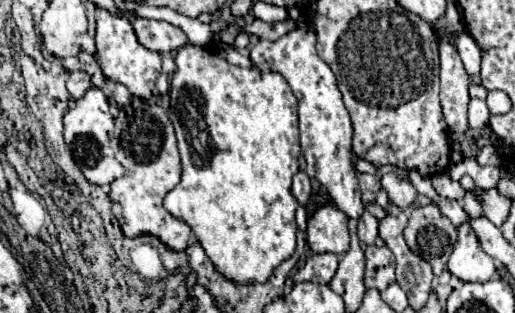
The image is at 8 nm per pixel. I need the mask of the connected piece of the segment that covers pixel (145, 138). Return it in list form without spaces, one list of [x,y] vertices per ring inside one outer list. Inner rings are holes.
[[[132,97],[128,107],[120,109],[116,117],[116,133],[120,139],[120,149],[126,155],[124,167],[130,171],[128,177],[120,177],[110,185],[112,213],[118,219],[126,237],[136,237],[140,233],[150,233],[160,237],[174,251],[184,251],[188,247],[190,227],[168,213],[162,205],[164,195],[180,183],[182,167],[176,147],[174,127],[166,111],[158,105],[150,105],[144,99]]]

